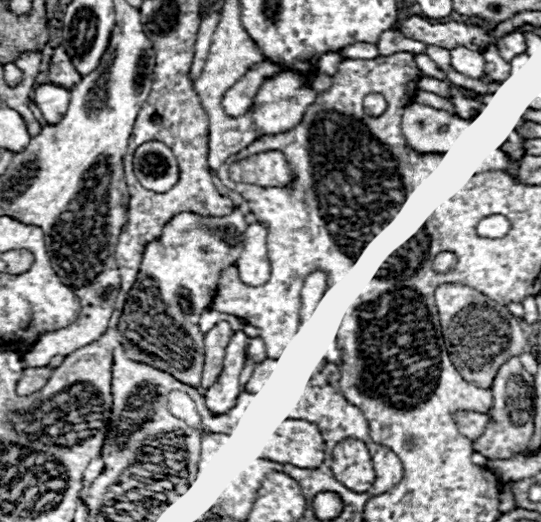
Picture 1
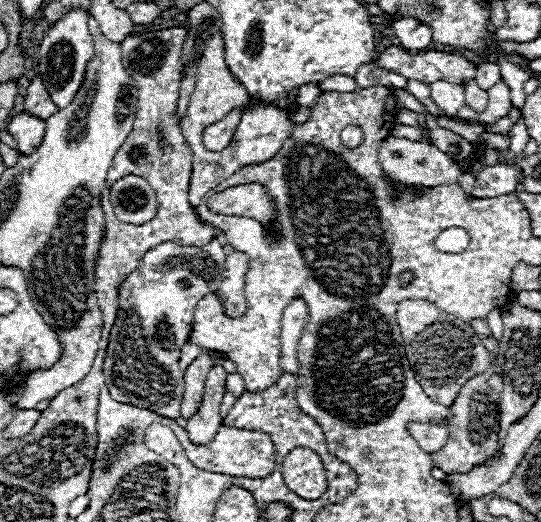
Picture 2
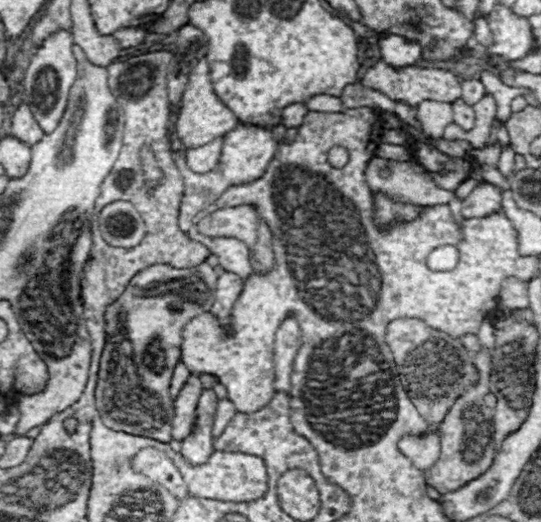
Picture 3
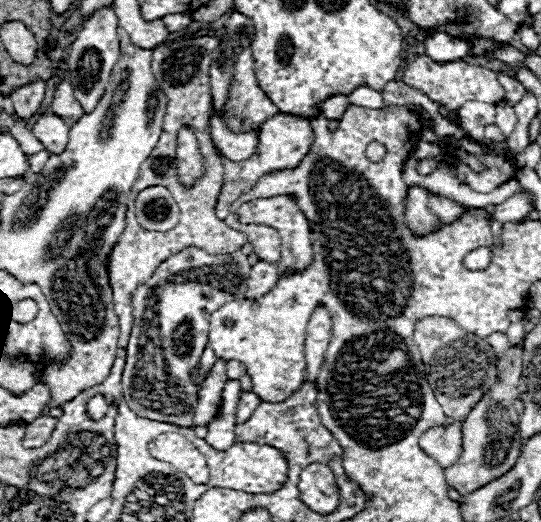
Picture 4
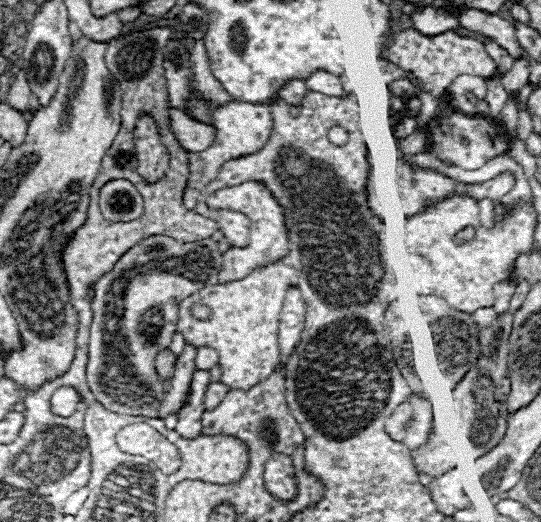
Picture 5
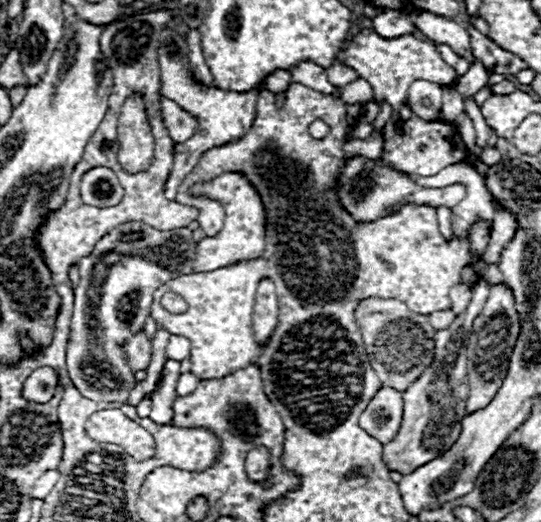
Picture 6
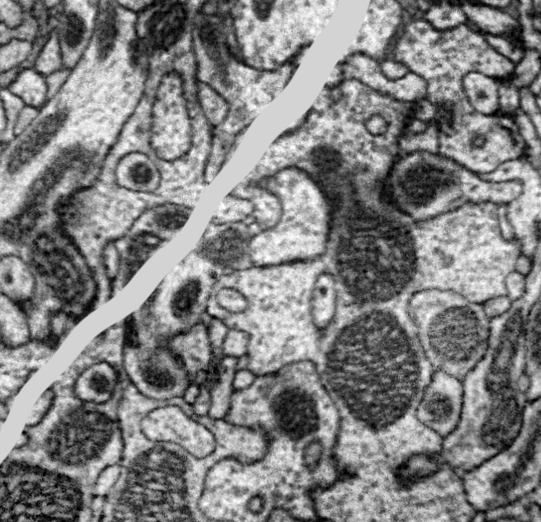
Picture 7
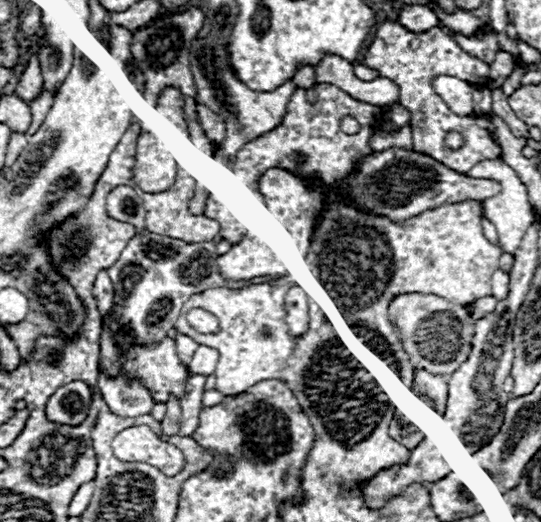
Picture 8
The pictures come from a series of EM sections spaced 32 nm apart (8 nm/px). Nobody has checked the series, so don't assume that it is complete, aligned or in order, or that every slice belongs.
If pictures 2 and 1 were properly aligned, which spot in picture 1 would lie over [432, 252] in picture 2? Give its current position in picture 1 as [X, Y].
[473, 237]

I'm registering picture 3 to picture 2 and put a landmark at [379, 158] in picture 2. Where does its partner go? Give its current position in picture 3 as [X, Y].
[367, 178]

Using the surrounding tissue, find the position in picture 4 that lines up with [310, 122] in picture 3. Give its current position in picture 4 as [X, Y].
[350, 117]

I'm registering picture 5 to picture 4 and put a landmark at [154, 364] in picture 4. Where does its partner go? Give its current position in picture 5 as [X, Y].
[120, 357]

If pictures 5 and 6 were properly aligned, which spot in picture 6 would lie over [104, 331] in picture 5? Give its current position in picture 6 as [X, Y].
[85, 315]

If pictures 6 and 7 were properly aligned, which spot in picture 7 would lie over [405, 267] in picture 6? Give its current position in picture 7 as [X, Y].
[462, 259]

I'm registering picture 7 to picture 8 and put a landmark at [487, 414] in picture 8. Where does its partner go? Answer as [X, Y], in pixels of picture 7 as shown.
[504, 415]

